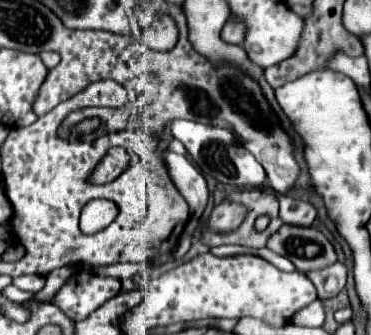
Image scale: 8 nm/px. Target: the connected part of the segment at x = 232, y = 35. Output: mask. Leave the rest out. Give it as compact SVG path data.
M232 17L226 21L224 29L222 29L222 39L228 41L228 43L234 43L234 45L242 45L244 43L244 37L246 37L246 25L244 21Z

